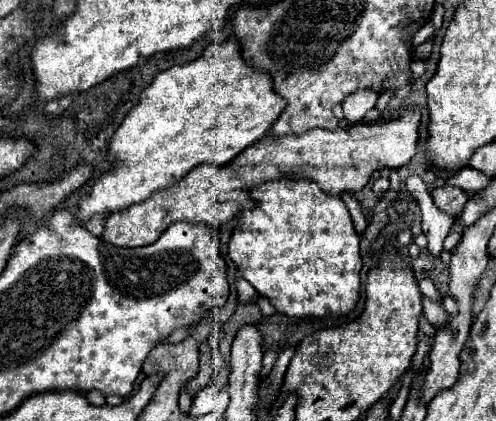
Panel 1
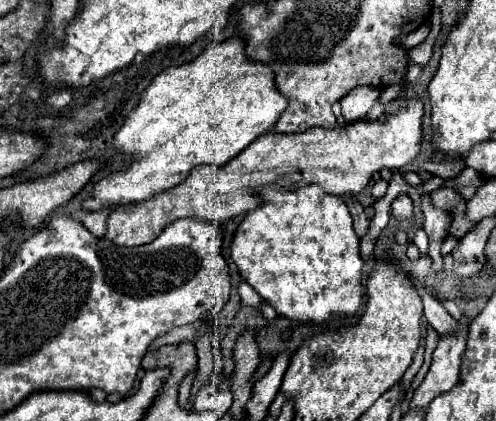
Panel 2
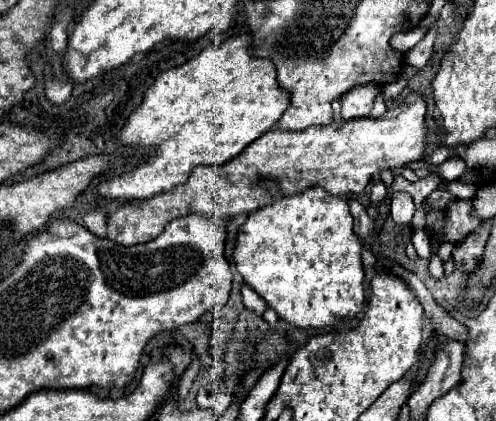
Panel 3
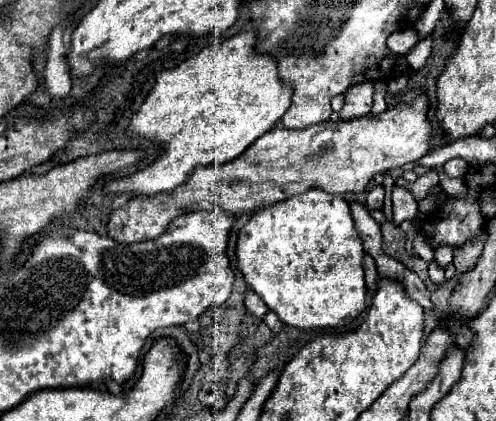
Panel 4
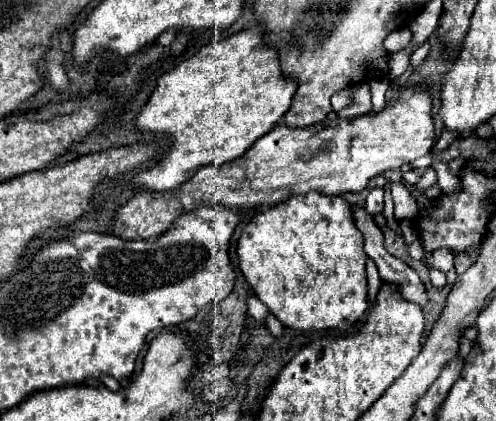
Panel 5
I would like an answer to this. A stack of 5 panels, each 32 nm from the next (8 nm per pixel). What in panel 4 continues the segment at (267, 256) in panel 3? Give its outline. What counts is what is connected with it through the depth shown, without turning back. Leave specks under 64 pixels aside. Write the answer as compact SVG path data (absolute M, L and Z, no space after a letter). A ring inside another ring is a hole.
M308 190L252 214L248 224L240 230L236 256L248 286L288 326L300 330L342 326L346 318L354 320L366 310L362 238L354 228L350 204L342 196L332 196L324 190Z

